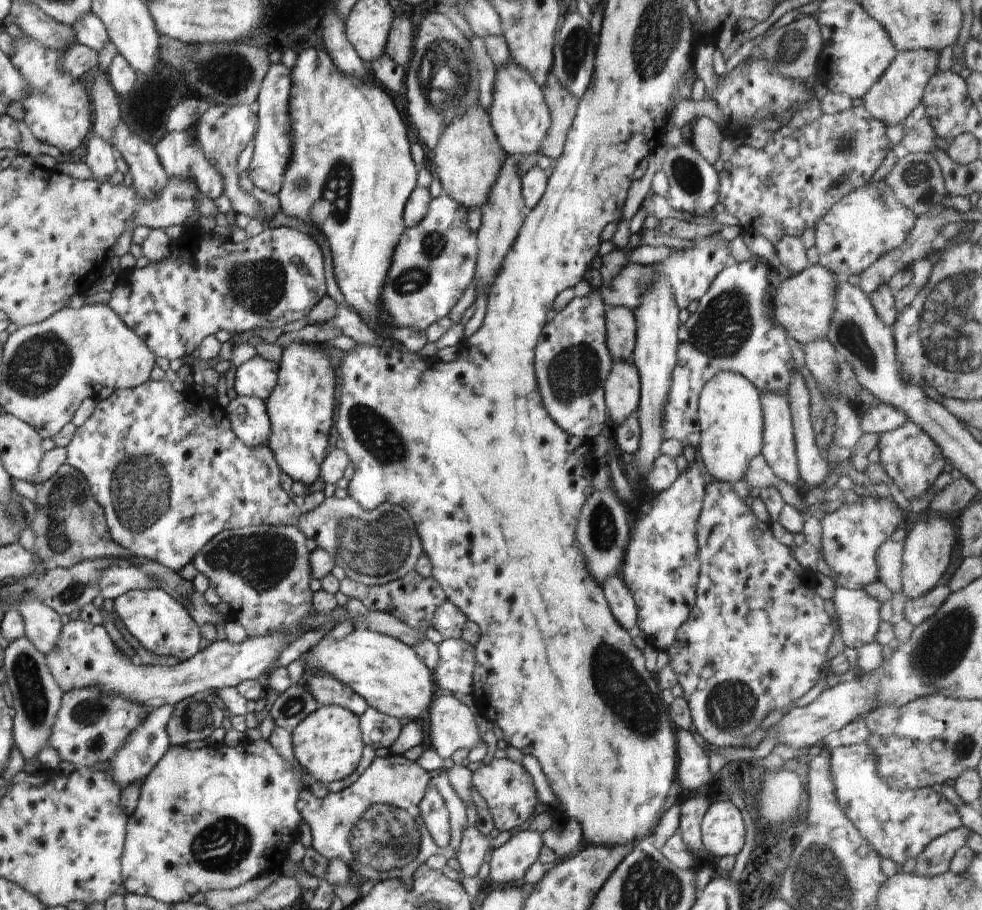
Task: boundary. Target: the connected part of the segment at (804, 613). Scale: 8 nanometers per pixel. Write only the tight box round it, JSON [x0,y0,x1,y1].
[667,480,837,748]

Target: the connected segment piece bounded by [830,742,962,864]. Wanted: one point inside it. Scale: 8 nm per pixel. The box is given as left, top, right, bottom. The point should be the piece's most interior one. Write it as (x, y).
(898, 824)

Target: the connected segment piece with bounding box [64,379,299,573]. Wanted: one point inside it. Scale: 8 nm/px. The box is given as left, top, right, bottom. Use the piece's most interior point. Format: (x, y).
(165, 465)

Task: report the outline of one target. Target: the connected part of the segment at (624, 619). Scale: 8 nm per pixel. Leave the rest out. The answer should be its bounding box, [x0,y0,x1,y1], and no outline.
[601,575,638,631]

